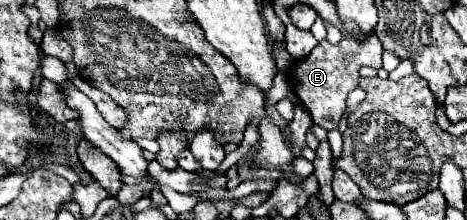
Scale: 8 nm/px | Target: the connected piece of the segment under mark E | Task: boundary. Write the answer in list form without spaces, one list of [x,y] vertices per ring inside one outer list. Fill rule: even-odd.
[[[370,34],[362,42],[344,37],[344,40],[336,46],[322,42],[304,60],[294,62],[290,66],[288,84],[296,92],[296,96],[300,98],[302,106],[310,112],[312,122],[326,128],[326,130],[334,130],[344,114],[348,92],[358,86],[358,80],[360,80],[358,68],[362,68],[364,64],[370,64],[374,68],[382,66],[382,46],[380,46],[380,40],[376,38],[376,34]],[[346,64],[352,64],[354,70],[344,70]]]

